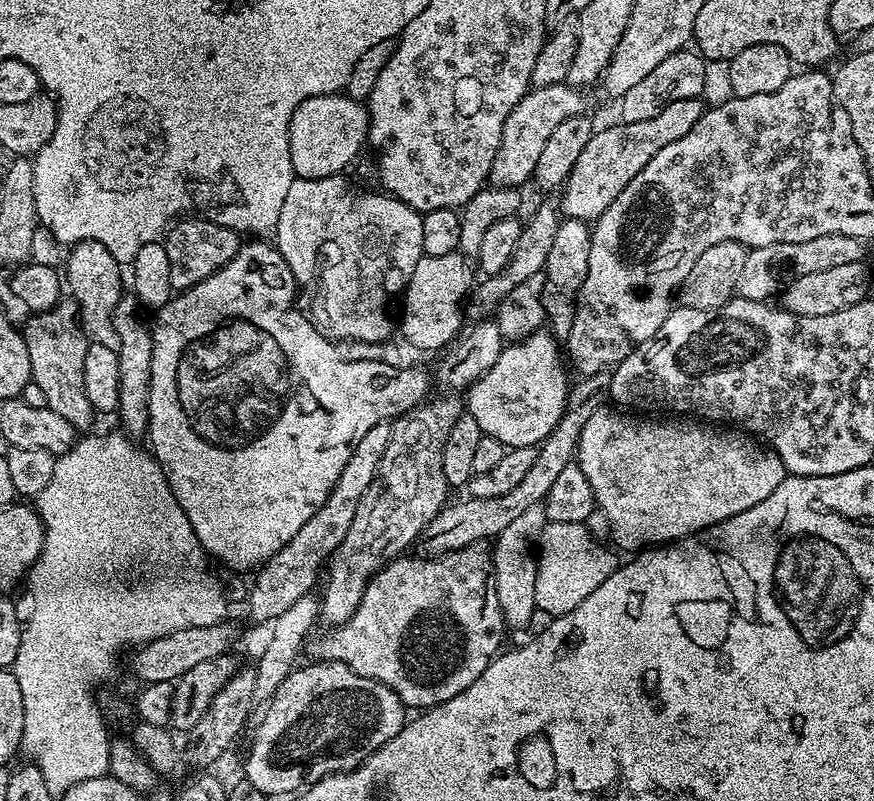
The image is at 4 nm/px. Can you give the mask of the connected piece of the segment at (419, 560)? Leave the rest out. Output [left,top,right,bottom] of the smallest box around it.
[320,543,506,710]

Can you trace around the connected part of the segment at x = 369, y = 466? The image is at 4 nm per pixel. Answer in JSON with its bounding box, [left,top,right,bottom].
[248,422,391,624]

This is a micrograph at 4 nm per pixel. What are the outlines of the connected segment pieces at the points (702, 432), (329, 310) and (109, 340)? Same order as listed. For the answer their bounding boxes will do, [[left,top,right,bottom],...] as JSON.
[[575,410,786,550],[274,174,424,344],[62,240,126,346]]

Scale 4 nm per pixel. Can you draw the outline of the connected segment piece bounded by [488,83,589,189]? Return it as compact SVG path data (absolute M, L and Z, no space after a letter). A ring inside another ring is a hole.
M567 83L554 86L532 88L510 110L506 122L502 126L502 142L498 146L498 154L494 154L494 166L490 166L488 180L497 188L515 188L533 179L538 166L538 157L546 147L546 141L554 129L566 122L571 116L583 116L589 111L587 91Z

